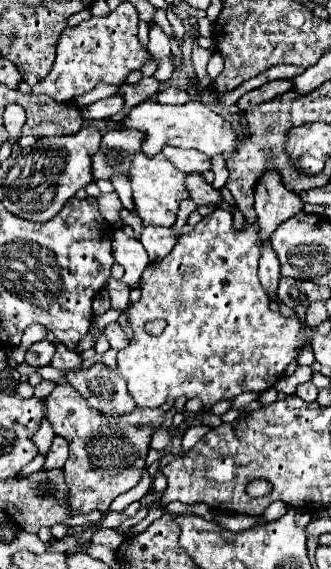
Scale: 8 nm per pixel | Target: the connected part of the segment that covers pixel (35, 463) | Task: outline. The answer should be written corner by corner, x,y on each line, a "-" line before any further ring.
39,453
33,461
22,468
18,473
18,476
22,478
27,477
28,475
40,470
43,467
44,462
45,456

